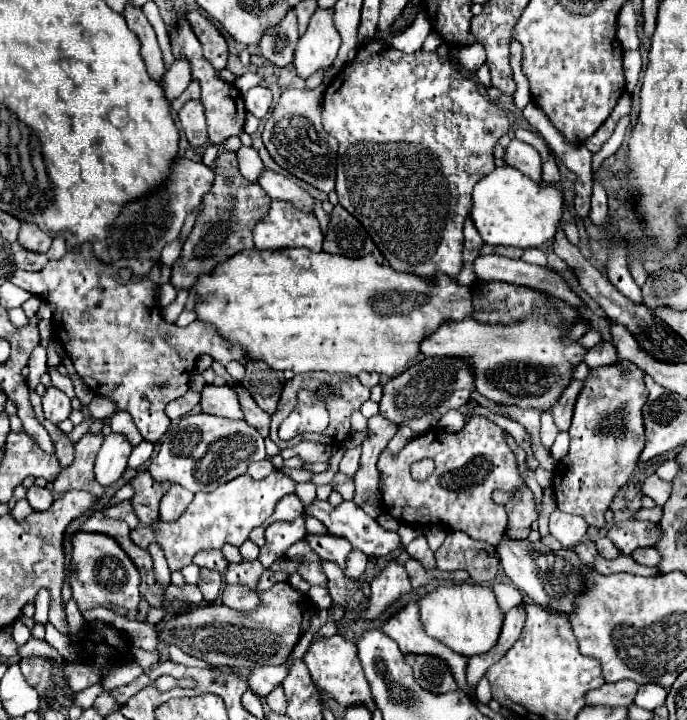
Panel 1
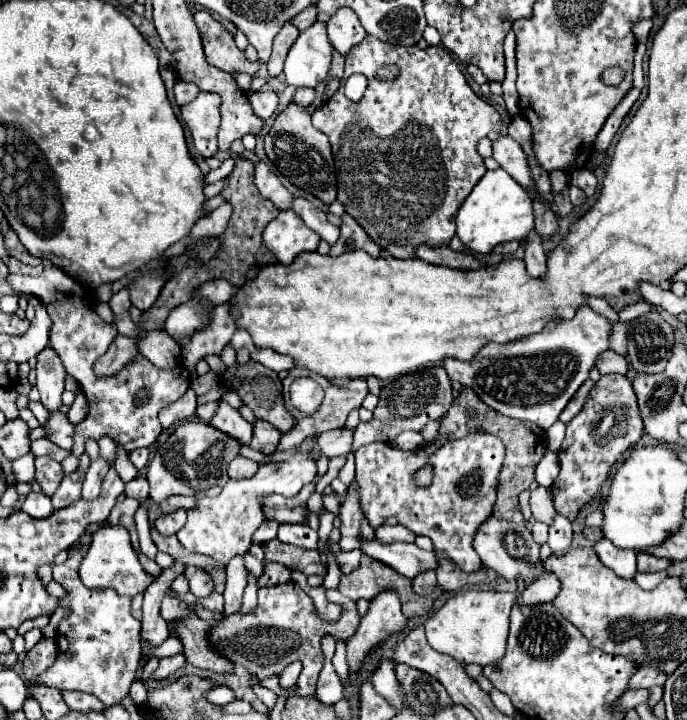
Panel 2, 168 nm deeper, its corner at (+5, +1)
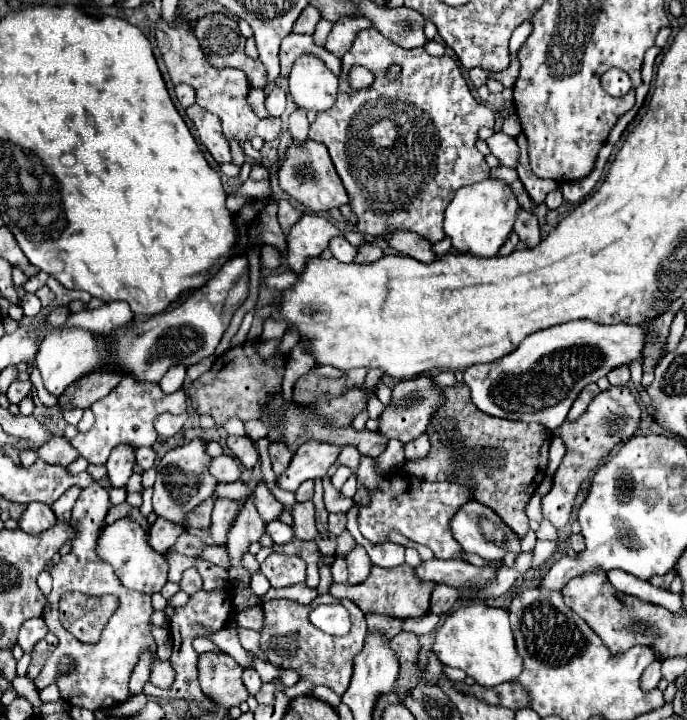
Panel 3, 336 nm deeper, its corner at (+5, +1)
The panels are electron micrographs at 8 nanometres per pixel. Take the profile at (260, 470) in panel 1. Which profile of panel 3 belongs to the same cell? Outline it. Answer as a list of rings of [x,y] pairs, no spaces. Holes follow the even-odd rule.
[[[231,455],[215,457],[211,463],[211,471],[217,477],[217,481],[221,481],[221,483],[235,483],[241,479],[241,465]]]

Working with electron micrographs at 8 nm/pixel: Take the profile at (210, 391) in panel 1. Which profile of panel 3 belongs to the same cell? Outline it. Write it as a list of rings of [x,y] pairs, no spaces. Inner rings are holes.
[[[229,435],[227,437],[227,447],[231,449],[231,453],[241,461],[241,465],[243,467],[255,467],[257,463],[259,463],[259,453],[257,453],[257,449],[255,449],[255,443],[247,437],[247,435],[243,435],[243,437],[233,437],[233,435]]]

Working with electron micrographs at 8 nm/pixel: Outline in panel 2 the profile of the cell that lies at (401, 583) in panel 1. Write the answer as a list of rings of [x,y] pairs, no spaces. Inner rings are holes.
[[[395,591],[379,593],[361,619],[357,633],[347,641],[347,663],[349,673],[357,673],[363,665],[363,659],[387,641],[393,633],[407,629],[407,617],[401,613],[401,603]]]

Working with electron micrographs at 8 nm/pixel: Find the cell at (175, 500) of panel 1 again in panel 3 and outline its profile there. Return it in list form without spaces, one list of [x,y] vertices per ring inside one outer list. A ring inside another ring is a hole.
[[[157,517],[157,521],[151,525],[151,535],[149,535],[149,543],[157,553],[165,553],[169,551],[169,547],[177,541],[177,537],[185,531],[183,525],[177,525],[169,519]]]

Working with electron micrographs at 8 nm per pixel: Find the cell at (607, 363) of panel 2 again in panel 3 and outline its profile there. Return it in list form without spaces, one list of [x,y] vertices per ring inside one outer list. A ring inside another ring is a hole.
[[[621,365],[621,367],[611,369],[609,375],[607,375],[607,379],[609,379],[611,385],[627,385],[627,381],[629,381],[629,367]]]

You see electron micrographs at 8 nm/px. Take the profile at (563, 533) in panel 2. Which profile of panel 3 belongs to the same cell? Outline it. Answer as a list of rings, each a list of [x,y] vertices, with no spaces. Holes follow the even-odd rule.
[[[537,541],[535,555],[533,555],[533,567],[547,561],[555,553],[555,549],[557,549],[557,541]]]

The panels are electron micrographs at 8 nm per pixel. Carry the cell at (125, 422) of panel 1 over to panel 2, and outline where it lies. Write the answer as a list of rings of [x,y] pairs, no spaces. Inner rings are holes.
[[[117,445],[117,451],[119,451],[119,457],[117,457],[117,461],[115,461],[115,469],[117,469],[119,477],[127,483],[127,481],[135,479],[135,477],[139,475],[139,471],[137,471],[137,469],[133,467],[133,463],[127,459],[127,453],[123,451],[123,447]]]

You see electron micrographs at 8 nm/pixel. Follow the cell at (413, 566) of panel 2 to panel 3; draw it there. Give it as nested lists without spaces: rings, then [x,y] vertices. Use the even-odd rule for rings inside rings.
[[[431,559],[419,563],[415,569],[417,579],[421,581],[433,581],[441,585],[451,585],[451,587],[481,587],[485,581],[495,577],[495,569],[491,567],[475,567],[465,561],[441,561],[441,559]]]

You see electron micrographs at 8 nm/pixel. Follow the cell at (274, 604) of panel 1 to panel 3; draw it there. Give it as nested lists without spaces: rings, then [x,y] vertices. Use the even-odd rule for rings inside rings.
[[[327,593],[319,595],[313,600],[313,605],[308,607],[299,605],[295,601],[289,601],[289,599],[271,599],[263,605],[265,621],[263,621],[263,629],[259,631],[261,649],[267,655],[267,661],[271,665],[275,665],[277,669],[291,667],[299,673],[299,677],[301,677],[299,683],[297,683],[299,685],[299,697],[301,695],[311,695],[317,685],[327,685],[335,693],[343,695],[347,685],[349,685],[353,655],[357,651],[361,651],[361,647],[363,647],[363,639],[367,635],[367,623],[365,623],[363,611],[355,603],[345,599],[345,607],[351,613],[351,631],[345,637],[333,637],[333,635],[327,635],[327,633],[319,631],[309,621],[309,612],[319,605],[334,602],[338,602],[338,600]]]

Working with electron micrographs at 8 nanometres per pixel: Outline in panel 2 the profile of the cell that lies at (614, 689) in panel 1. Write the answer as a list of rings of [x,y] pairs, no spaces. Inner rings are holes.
[[[641,667],[629,681],[629,687],[655,687],[655,685],[665,685],[667,675],[665,671],[657,671],[655,667]]]

